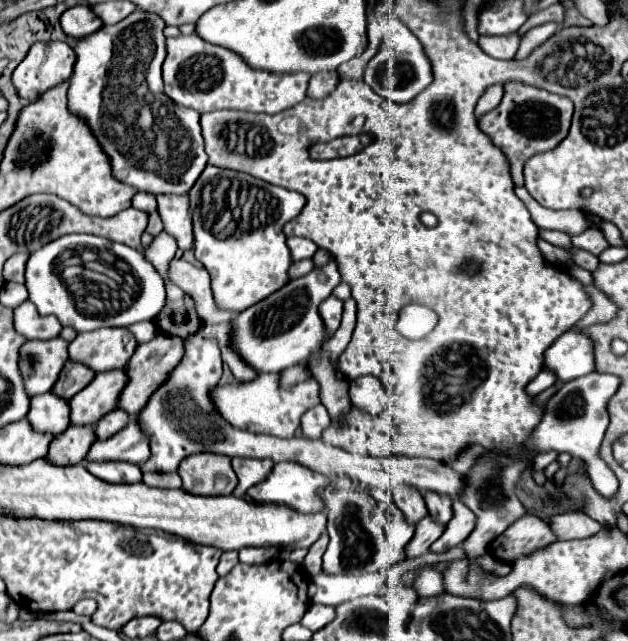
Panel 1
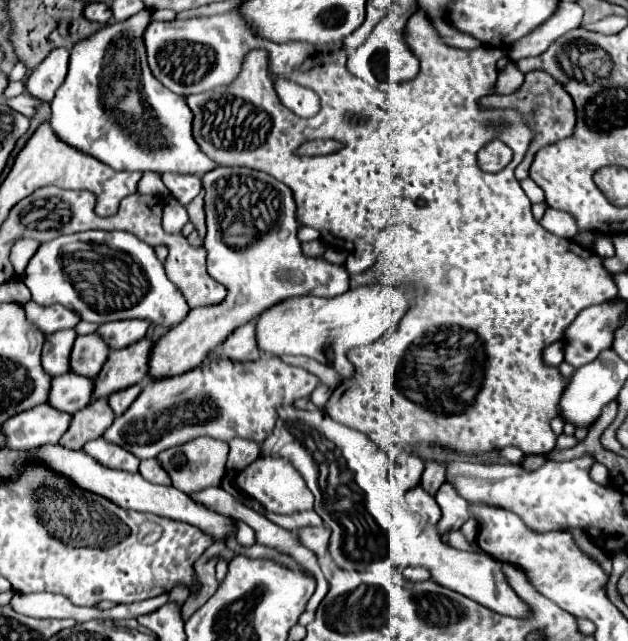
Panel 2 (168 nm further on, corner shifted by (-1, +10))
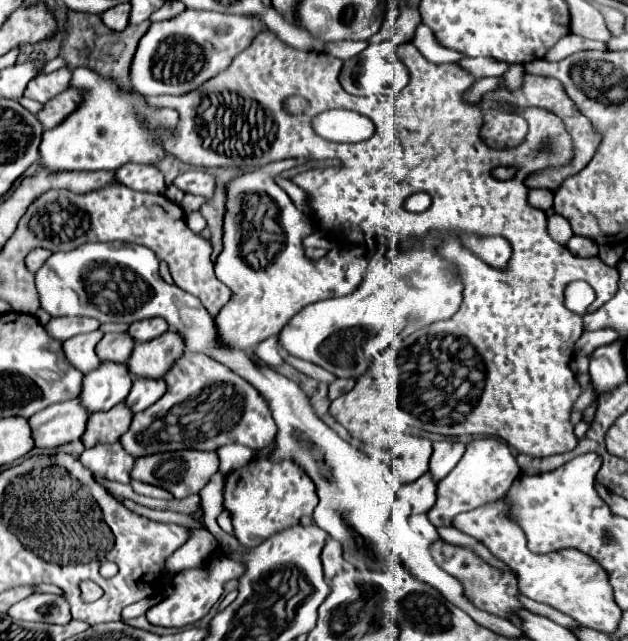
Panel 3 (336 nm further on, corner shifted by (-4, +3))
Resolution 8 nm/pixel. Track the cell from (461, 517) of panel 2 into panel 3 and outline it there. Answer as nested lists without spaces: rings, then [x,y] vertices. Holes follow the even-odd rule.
[[[492,437],[474,439],[466,445],[466,453],[458,461],[456,469],[452,469],[452,473],[448,473],[448,477],[438,483],[438,499],[434,507],[426,513],[426,517],[434,527],[450,527],[452,519],[458,513],[472,511],[480,505],[498,501],[498,497],[504,497],[518,475],[520,469],[516,457],[502,439]]]

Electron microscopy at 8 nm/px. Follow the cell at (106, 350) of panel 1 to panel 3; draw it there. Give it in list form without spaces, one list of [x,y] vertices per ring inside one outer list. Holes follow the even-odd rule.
[[[152,317],[148,321],[136,321],[130,325],[128,333],[138,341],[138,343],[144,343],[144,341],[150,341],[158,335],[162,335],[164,331],[168,331],[168,323],[162,319],[162,317]]]

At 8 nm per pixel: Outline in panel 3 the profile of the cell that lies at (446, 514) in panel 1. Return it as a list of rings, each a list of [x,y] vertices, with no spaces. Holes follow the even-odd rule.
[[[436,441],[434,453],[430,457],[430,475],[438,483],[442,477],[446,477],[460,457],[464,455],[464,443],[460,441]]]

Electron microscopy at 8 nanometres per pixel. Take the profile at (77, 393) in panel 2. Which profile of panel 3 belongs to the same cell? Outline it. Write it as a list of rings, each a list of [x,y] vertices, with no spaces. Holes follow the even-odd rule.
[[[102,363],[98,369],[84,377],[82,385],[82,405],[94,411],[108,411],[122,403],[132,389],[132,375],[126,363]]]

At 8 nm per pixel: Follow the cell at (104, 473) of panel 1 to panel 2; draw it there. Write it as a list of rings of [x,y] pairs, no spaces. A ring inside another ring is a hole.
[[[97,438],[97,440],[91,440],[83,446],[83,450],[95,458],[97,462],[101,462],[103,466],[109,466],[109,468],[117,468],[117,470],[127,470],[127,472],[137,472],[137,466],[139,466],[139,458],[129,454],[125,448],[117,446],[117,444],[111,444],[103,438]]]

